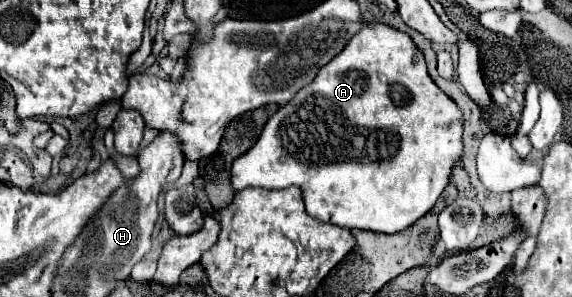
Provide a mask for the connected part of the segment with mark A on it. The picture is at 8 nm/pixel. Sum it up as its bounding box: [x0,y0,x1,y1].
[232,21,464,233]

